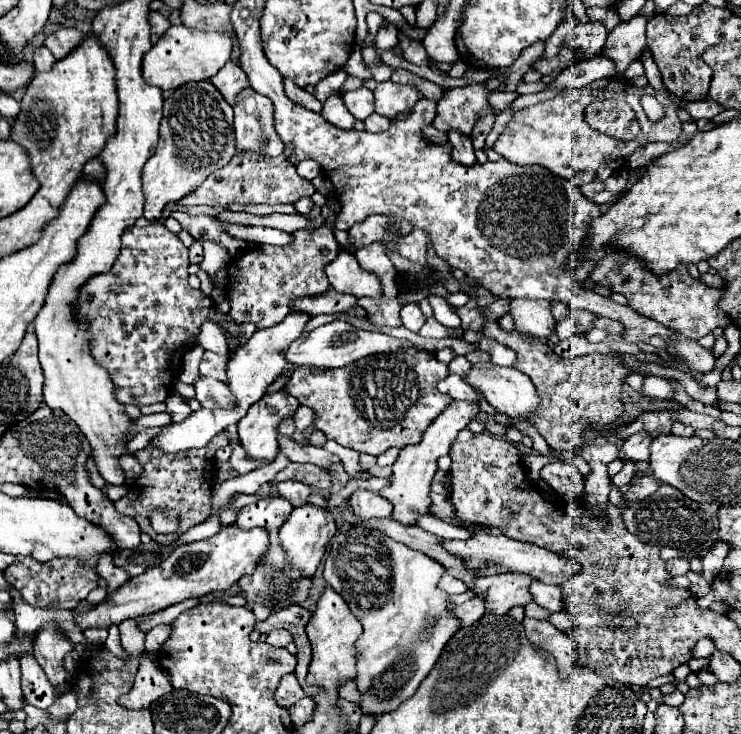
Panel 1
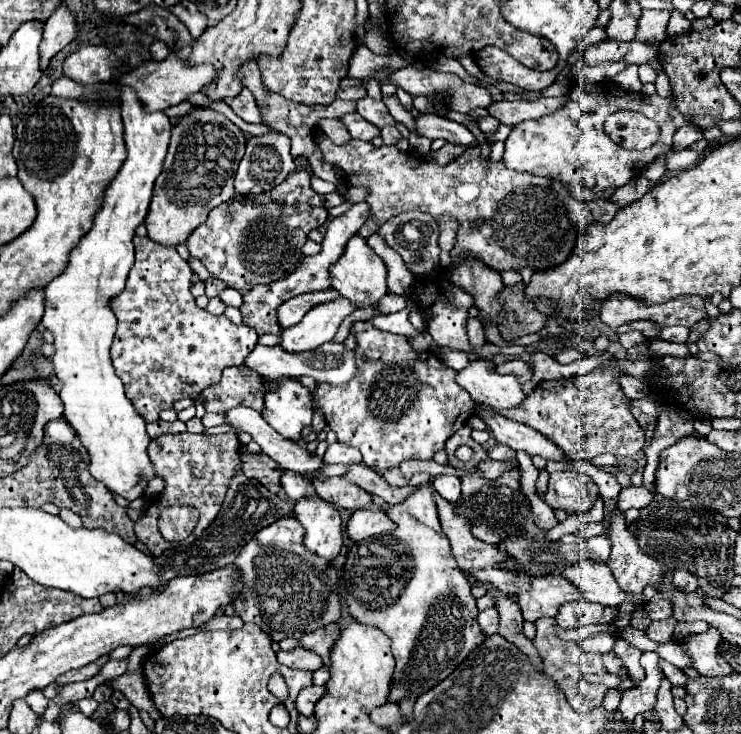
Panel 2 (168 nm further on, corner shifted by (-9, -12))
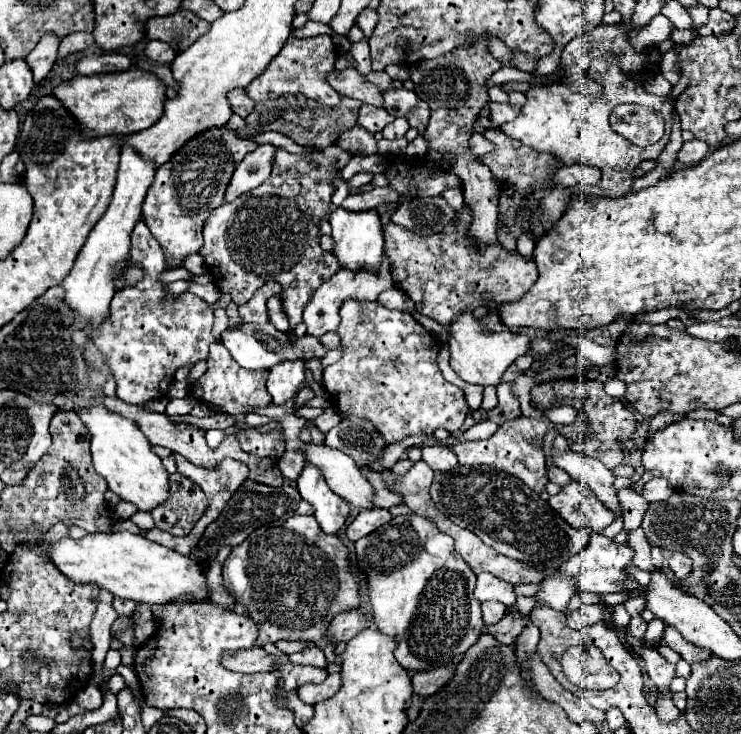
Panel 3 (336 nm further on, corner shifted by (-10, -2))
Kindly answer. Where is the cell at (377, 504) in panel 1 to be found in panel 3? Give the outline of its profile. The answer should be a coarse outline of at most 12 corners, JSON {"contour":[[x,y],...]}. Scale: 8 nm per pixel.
{"contour":[[384,508],[362,510],[346,530],[356,542],[392,516]]}

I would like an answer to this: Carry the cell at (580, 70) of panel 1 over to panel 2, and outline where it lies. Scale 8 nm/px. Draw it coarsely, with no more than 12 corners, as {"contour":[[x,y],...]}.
{"contour":[[569,94],[537,100],[501,100],[487,112],[515,126],[565,106]]}

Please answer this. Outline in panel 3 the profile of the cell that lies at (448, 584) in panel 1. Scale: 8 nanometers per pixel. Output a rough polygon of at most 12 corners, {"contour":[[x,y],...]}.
{"contour":[[480,574],[476,600],[498,600],[514,604],[514,590],[508,582]]}

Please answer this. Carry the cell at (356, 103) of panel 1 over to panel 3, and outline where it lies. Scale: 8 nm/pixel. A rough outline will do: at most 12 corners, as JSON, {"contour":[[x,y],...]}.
{"contour":[[356,68],[332,70],[326,80],[340,96],[382,106],[382,94]]}

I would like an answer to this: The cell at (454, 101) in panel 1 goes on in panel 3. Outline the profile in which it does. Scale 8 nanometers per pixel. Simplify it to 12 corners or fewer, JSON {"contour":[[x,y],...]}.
{"contour":[[418,135],[405,150],[408,158],[422,158],[428,150],[428,143]]}

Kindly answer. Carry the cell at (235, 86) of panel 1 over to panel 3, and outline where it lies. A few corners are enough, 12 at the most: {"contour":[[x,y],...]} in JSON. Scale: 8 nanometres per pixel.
{"contour":[[242,88],[228,94],[234,114],[248,116],[254,102]]}

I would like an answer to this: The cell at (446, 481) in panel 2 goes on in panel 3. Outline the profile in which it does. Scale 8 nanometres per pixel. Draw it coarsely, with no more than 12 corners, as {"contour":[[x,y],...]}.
{"contour":[[442,444],[424,446],[422,460],[434,470],[452,470],[456,454]]}

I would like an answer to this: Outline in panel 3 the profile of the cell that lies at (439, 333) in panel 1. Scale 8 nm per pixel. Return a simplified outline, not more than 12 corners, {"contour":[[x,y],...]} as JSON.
{"contour":[[470,210],[436,236],[394,222],[384,252],[418,314],[522,298],[536,262],[500,242],[474,250]]}

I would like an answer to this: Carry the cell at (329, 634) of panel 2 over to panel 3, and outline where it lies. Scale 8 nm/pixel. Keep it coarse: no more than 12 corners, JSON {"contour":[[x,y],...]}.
{"contour":[[346,610],[332,620],[328,634],[348,642],[368,628],[362,610]]}

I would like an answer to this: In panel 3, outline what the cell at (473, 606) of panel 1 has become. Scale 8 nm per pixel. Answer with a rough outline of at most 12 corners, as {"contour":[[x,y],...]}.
{"contour":[[482,602],[482,620],[492,626],[508,608],[502,602]]}

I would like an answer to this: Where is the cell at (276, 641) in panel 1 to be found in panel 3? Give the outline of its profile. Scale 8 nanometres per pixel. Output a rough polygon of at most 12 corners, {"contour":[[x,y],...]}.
{"contour":[[306,648],[290,654],[294,664],[310,664],[326,668],[326,658],[320,648]]}

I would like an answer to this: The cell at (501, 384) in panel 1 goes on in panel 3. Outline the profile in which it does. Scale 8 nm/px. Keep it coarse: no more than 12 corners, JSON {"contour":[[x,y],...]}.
{"contour":[[496,312],[454,316],[450,366],[468,384],[498,386],[530,338]]}

